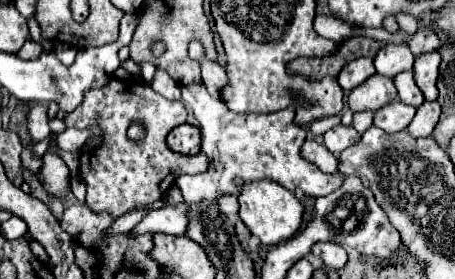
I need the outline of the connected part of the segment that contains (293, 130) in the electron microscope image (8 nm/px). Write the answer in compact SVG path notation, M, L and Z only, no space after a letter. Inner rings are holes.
M204 84L182 86L182 100L194 112L202 132L202 152L208 156L210 166L204 174L196 176L179 176L176 185L182 190L182 202L174 206L164 206L158 210L158 216L146 216L132 232L164 232L174 236L184 236L188 228L188 212L194 204L212 202L216 204L218 198L232 194L238 196L246 182L254 180L274 180L282 184L286 190L296 192L302 190L306 196L318 198L334 192L342 186L344 174L324 174L318 166L310 164L302 158L302 144L306 140L306 130L294 122L294 106L274 112L274 114L236 114L222 104L222 100L214 100L208 96ZM200 180L210 180L208 184L200 184ZM222 182L232 182L234 186L222 186Z

